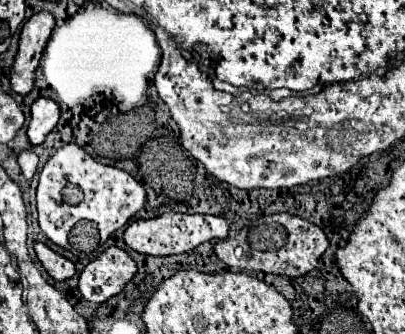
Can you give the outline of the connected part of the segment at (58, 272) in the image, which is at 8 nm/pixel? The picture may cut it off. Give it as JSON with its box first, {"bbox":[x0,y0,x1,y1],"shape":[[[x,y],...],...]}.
{"bbox":[35,242,77,282],"shape":[[[35,242],[35,252],[37,252],[37,258],[39,258],[41,266],[47,270],[47,274],[51,278],[61,282],[61,280],[69,280],[69,278],[73,278],[77,274],[77,268],[69,258],[53,252],[43,242]]]}

